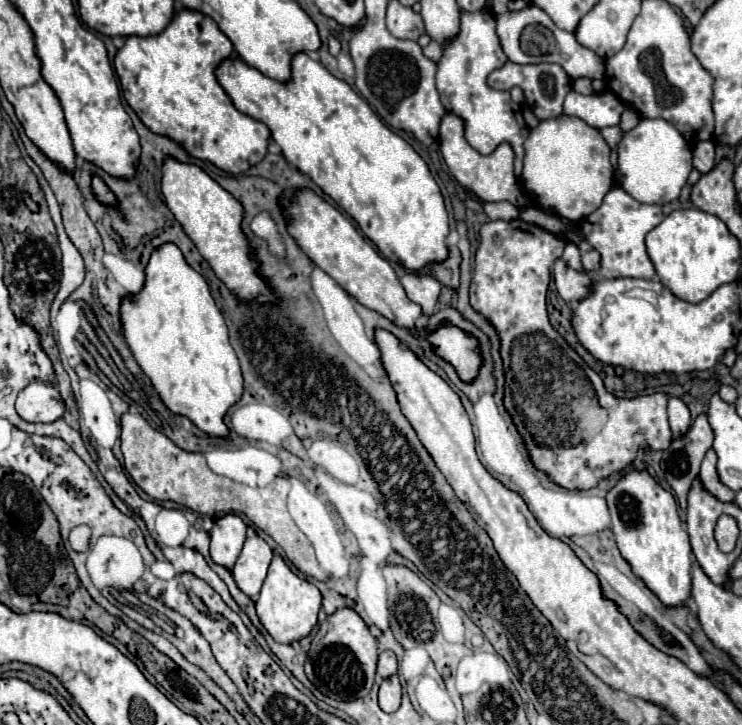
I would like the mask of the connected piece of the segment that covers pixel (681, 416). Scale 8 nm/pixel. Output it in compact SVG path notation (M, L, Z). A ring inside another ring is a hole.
M670 398L668 400L668 418L670 418L670 428L674 438L682 436L690 428L690 410L680 398Z

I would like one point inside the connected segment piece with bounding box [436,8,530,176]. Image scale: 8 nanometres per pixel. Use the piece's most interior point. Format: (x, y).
(491, 117)

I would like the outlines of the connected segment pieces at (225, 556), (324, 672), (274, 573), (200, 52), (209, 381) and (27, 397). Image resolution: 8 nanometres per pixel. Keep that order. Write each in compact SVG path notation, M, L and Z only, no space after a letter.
M224 514L214 522L210 530L210 556L216 564L228 570L236 564L246 540L248 526L238 514Z
M342 608L320 624L320 630L314 636L308 652L306 676L322 694L334 700L356 700L364 698L372 690L376 662L378 640L370 634L364 620L352 608Z
M274 556L270 570L268 570L268 578L260 590L260 596L256 600L256 612L260 622L264 624L264 628L268 630L268 634L282 644L290 644L296 640L302 640L304 636L308 636L312 632L312 628L318 622L318 612L322 606L322 594L320 590L310 584L304 578L298 578L288 564L284 562L282 556Z
M182 8L160 34L128 36L124 46L114 56L114 68L128 106L152 132L176 140L192 158L212 162L228 174L242 174L266 156L270 130L266 124L238 112L214 76L214 68L232 52L232 42L220 32L210 16Z
M176 244L152 252L142 292L122 300L120 314L126 342L166 408L190 418L208 436L228 438L224 416L244 392L240 364L206 280L186 264Z
M34 380L18 394L16 412L28 422L54 422L64 414L64 402L52 384Z

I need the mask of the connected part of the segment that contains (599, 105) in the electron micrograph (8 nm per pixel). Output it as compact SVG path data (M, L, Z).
M572 90L564 102L566 116L576 116L598 130L606 126L616 126L624 108L626 104L610 90L592 96L584 96Z

